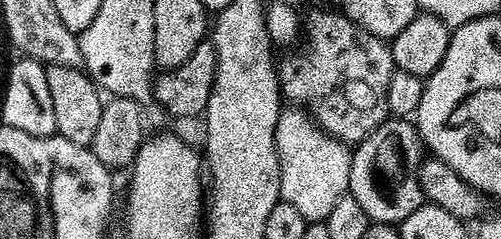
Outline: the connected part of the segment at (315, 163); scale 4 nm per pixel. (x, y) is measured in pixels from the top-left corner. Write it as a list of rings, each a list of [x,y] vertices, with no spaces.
[[[299,107],[283,108],[276,127],[280,157],[281,200],[295,206],[309,222],[325,222],[340,197],[347,194],[351,177],[351,148],[332,138]]]

